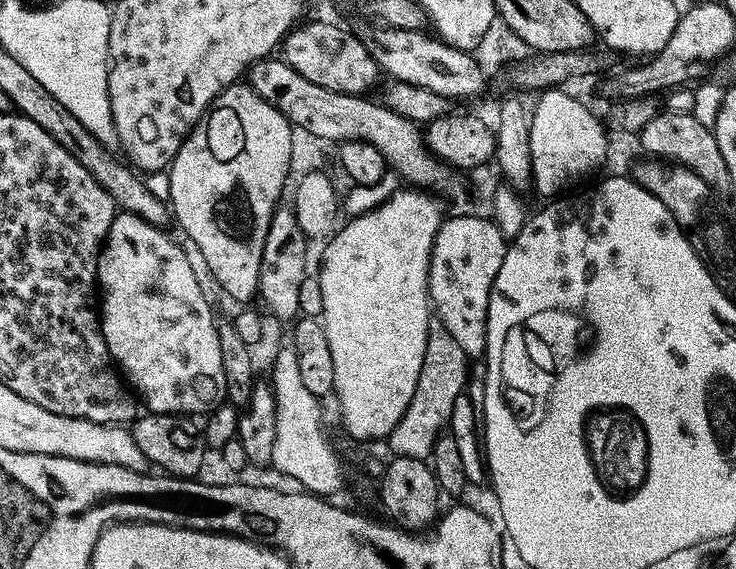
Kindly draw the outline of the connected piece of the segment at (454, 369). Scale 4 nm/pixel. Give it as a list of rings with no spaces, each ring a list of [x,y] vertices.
[[[439,318],[429,319],[426,354],[422,358],[422,370],[418,374],[414,398],[410,398],[410,406],[406,406],[406,414],[402,414],[398,426],[394,426],[394,430],[386,437],[386,444],[393,448],[396,456],[409,456],[422,461],[431,457],[436,439],[449,427],[454,402],[465,395],[469,367],[470,358],[462,346],[454,342],[454,334],[446,330]]]

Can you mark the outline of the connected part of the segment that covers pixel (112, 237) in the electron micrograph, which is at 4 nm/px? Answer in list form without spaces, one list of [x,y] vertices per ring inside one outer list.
[[[121,211],[114,218],[110,226],[108,236],[104,240],[104,246],[100,249],[100,260],[96,263],[96,274],[98,277],[98,288],[102,293],[102,299],[98,304],[98,315],[100,317],[100,329],[104,335],[104,341],[108,347],[108,353],[119,371],[126,377],[127,383],[134,389],[135,395],[139,397],[149,413],[170,412],[173,414],[196,414],[201,412],[207,414],[219,404],[225,403],[225,385],[222,366],[222,355],[219,350],[219,338],[217,321],[212,320],[212,308],[208,305],[208,300],[204,297],[204,288],[200,285],[200,280],[196,277],[196,272],[192,269],[192,264],[188,261],[188,256],[164,233],[165,229],[158,224],[151,224],[130,212]]]

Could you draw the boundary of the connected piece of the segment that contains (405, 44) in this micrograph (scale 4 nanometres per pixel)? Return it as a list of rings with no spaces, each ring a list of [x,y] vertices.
[[[387,26],[379,30],[377,48],[373,47],[371,54],[387,75],[389,72],[392,80],[424,87],[451,100],[476,96],[485,88],[487,73],[480,68],[473,53],[447,44],[439,37],[430,37],[425,31],[398,30]]]

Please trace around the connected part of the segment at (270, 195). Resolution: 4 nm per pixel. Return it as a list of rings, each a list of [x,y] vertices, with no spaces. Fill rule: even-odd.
[[[237,82],[219,92],[212,105],[204,111],[204,116],[192,127],[192,132],[182,142],[178,154],[172,159],[168,177],[170,178],[170,212],[173,217],[180,219],[180,224],[184,228],[192,231],[192,240],[200,247],[200,252],[204,255],[204,260],[208,263],[208,268],[212,271],[214,279],[220,283],[220,288],[232,300],[256,300],[258,296],[257,288],[259,286],[259,267],[262,266],[263,244],[266,242],[266,234],[271,224],[272,213],[275,212],[281,203],[280,191],[284,188],[284,183],[290,180],[291,166],[291,134],[293,125],[288,123],[287,118],[280,113],[270,102],[266,102],[252,89],[247,83]]]

